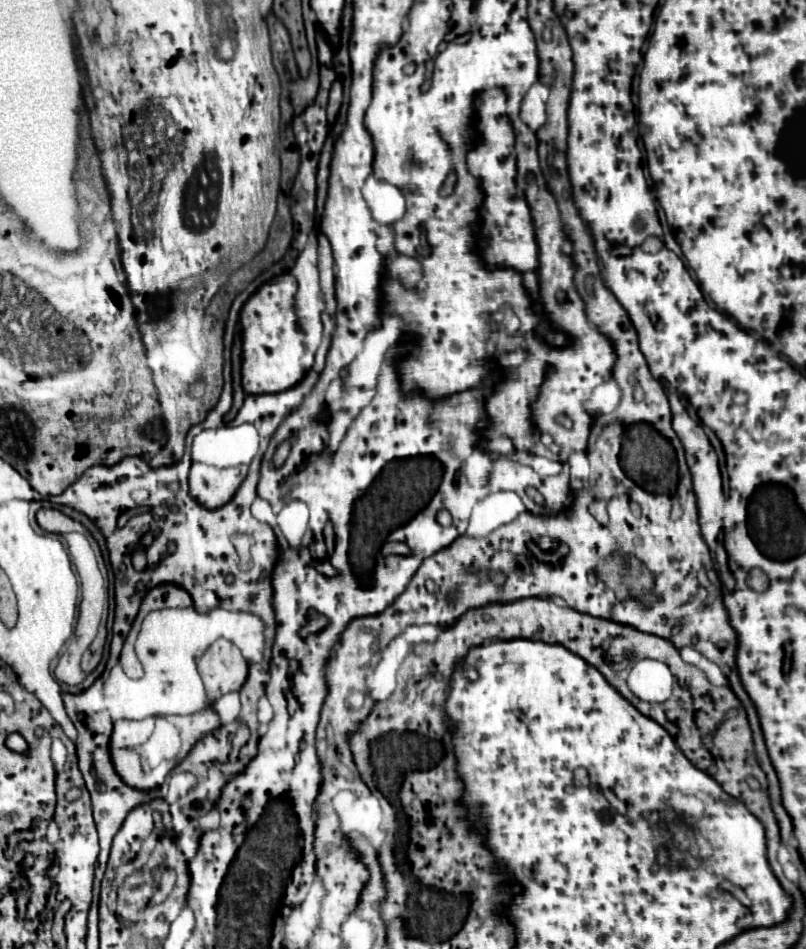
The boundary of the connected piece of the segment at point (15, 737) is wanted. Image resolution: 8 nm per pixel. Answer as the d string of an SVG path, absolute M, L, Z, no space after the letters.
M12 733L8 739L6 739L6 747L12 749L12 751L18 751L18 753L24 753L28 749L24 737L20 733Z

